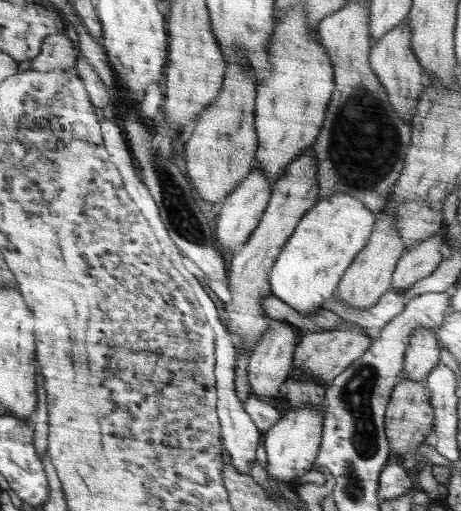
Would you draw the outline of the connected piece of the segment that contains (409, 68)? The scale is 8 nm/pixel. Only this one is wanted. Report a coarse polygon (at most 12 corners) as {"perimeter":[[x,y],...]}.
{"perimeter":[[404,20],[369,40],[372,71],[407,123],[428,84]]}

